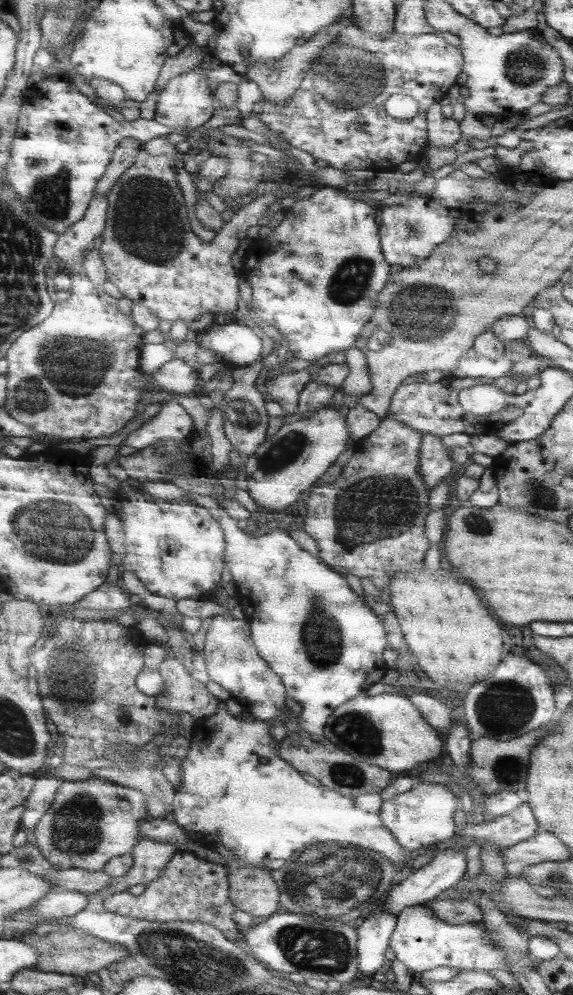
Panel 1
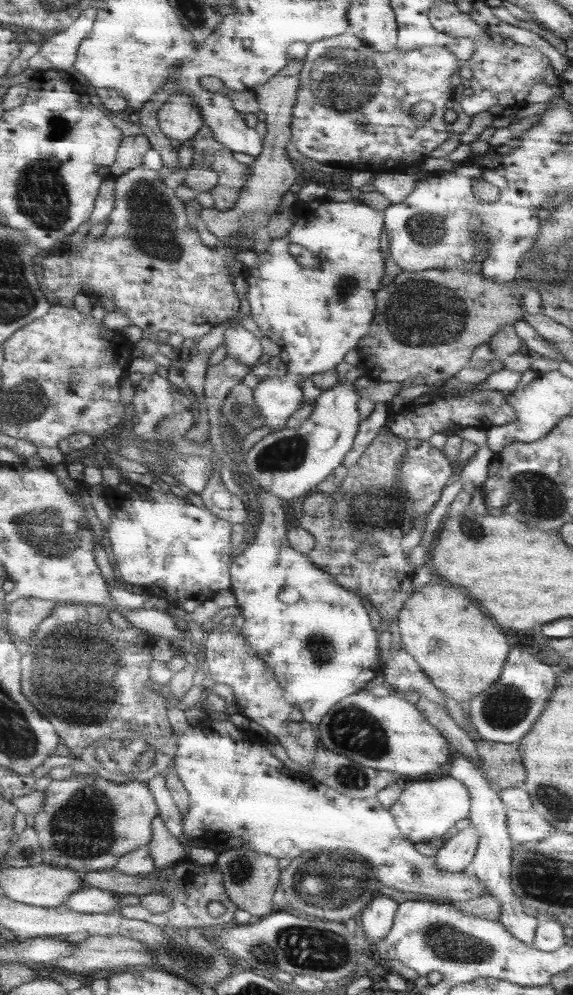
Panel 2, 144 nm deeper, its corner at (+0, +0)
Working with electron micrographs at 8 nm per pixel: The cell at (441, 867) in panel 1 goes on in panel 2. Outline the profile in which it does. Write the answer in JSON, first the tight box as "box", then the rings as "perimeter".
{"box":[435,824,481,874],"perimeter":[[[469,824],[467,830],[451,836],[449,842],[445,844],[445,848],[439,850],[439,854],[435,856],[435,860],[441,868],[441,874],[465,872],[471,866],[471,862],[475,860],[479,844],[481,844],[481,838],[473,824]]]}

